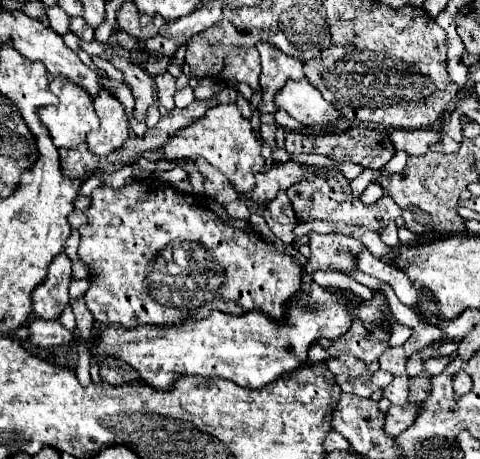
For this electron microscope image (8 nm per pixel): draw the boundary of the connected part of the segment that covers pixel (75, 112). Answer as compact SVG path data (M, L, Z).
M60 78L52 80L50 90L58 98L58 104L46 106L40 110L42 124L50 130L50 136L58 148L76 148L78 144L86 142L86 134L90 130L100 126L100 120L92 106L92 96L88 96L88 92L84 92L84 88L80 88L78 84L72 84L70 80L60 80Z

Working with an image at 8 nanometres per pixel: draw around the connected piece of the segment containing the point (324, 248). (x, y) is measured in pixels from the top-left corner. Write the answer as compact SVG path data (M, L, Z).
M310 232L310 262L304 266L302 272L302 290L308 292L310 282L312 282L312 274L314 270L332 270L332 272L354 272L356 264L354 264L354 256L362 250L366 250L362 246L360 240L356 238L348 238L342 234L316 234Z

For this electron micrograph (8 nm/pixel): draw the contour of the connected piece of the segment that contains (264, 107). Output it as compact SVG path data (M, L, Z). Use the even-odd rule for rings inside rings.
M270 42L260 44L258 52L262 56L262 74L260 74L262 102L258 106L258 112L260 114L276 114L280 108L276 108L276 104L274 104L274 94L288 80L304 78L304 68L302 68L300 60L284 54Z

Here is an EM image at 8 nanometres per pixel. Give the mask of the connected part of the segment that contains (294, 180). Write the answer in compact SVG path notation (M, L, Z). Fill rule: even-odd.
M284 162L280 166L272 166L272 170L266 174L258 172L252 192L248 192L244 198L254 204L266 204L276 198L278 190L286 190L304 180L308 180L308 168L298 162Z

